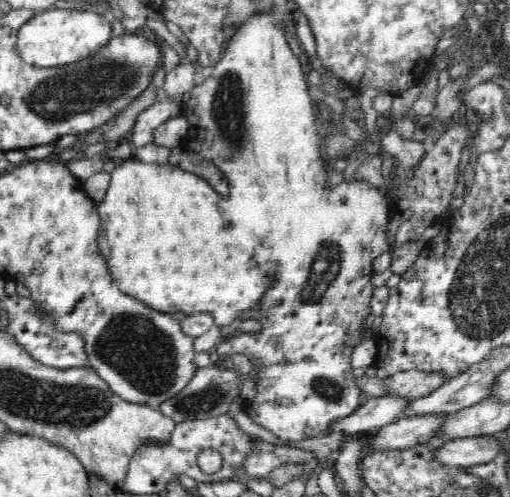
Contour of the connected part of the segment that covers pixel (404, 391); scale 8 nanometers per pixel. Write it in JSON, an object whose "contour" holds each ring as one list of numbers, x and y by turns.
{"contour":[[411,370,399,372,386,379,389,394,407,400,417,400,435,393,437,389,453,377,448,377,440,371]]}

